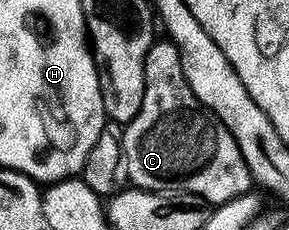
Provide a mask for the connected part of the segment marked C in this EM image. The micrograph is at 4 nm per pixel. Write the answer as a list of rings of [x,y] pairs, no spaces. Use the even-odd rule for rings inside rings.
[[[167,40],[153,41],[150,52],[146,52],[142,108],[138,108],[138,116],[123,127],[120,149],[127,181],[141,190],[193,194],[209,204],[219,204],[249,193],[254,186],[234,136],[230,136],[226,127],[200,103],[198,96],[190,92],[190,84],[186,84],[186,76],[182,76],[178,48]]]

